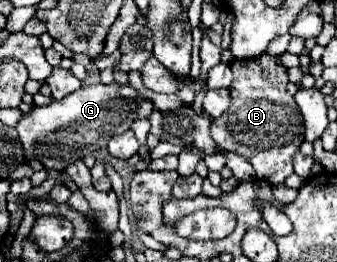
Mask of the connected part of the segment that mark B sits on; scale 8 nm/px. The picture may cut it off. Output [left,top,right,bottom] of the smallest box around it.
[211,56,305,184]

